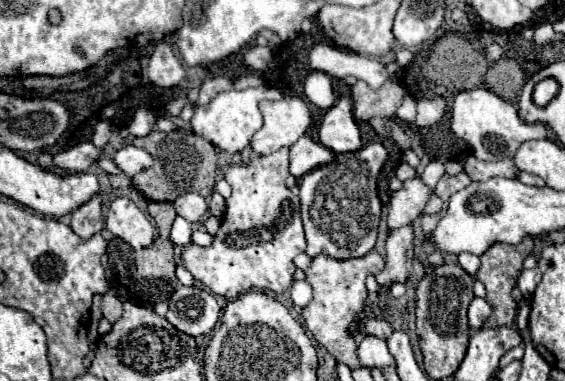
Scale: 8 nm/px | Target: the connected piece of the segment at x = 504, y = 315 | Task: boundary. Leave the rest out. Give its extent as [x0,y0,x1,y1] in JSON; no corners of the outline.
[476,236,534,328]

